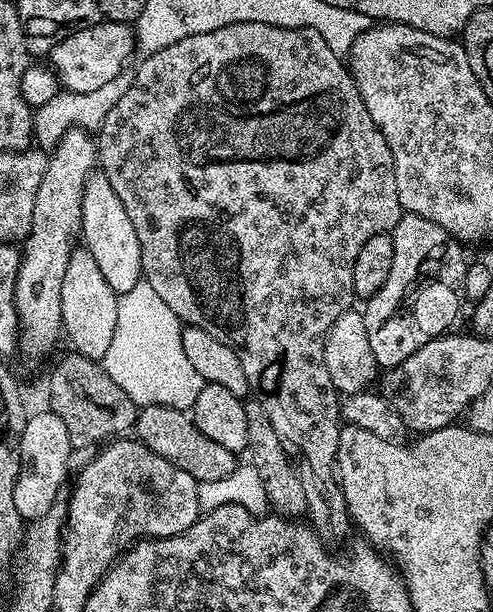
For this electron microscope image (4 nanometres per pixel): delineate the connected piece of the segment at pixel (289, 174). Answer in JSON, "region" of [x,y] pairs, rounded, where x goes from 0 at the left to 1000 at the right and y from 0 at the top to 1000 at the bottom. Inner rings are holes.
{"region":[[[491,34],[475,41],[450,41],[450,47],[434,47],[426,54],[402,54],[394,60],[369,60],[369,67],[353,67],[353,74],[337,74],[337,80],[320,80],[320,87],[290,92],[282,100],[286,101],[284,111],[272,116],[268,142],[256,145],[256,152],[247,152],[247,158],[239,158],[239,172],[231,172],[231,178],[223,178],[223,185],[215,185],[211,203],[199,209],[199,273],[211,281],[215,296],[223,296],[231,315],[239,315],[239,324],[247,327],[247,337],[256,340],[256,350],[264,353],[264,361],[272,366],[272,381],[280,381],[280,394],[284,405],[288,405],[284,440],[290,461],[300,462],[304,472],[312,472],[312,479],[320,479],[320,485],[329,485],[329,492],[337,492],[337,498],[345,498],[345,505],[353,505],[353,511],[365,521],[367,529],[414,538],[418,544],[426,544],[442,557],[450,557],[450,562],[473,567],[489,582],[499,616],[519,639],[521,636],[527,637],[523,657],[540,668],[540,681],[548,681],[548,688],[556,694],[556,708],[564,708],[564,721],[572,721],[572,734],[580,734],[580,740],[606,757],[613,801],[621,804],[621,819],[625,820],[623,853],[639,863],[643,874],[659,887],[667,891],[690,887],[704,877],[706,866],[716,866],[718,850],[706,835],[698,801],[690,797],[690,779],[680,765],[694,696],[690,683],[692,647],[677,636],[677,623],[669,623],[669,609],[661,609],[657,559],[665,549],[669,531],[677,531],[677,525],[686,525],[686,518],[694,518],[694,511],[710,507],[722,489],[718,426],[724,423],[728,410],[734,408],[734,400],[742,400],[742,394],[751,394],[751,387],[789,382],[811,359],[815,340],[807,328],[807,296],[799,283],[799,257],[791,250],[791,237],[783,237],[783,224],[775,224],[767,204],[759,204],[759,191],[751,191],[751,185],[726,152],[726,139],[714,129],[714,119],[706,113],[704,101],[692,92],[682,90],[677,80],[669,80],[669,74],[661,74],[661,60],[653,60],[653,54],[637,54],[637,47],[627,44],[566,44],[564,41],[540,41],[531,34]]]}

